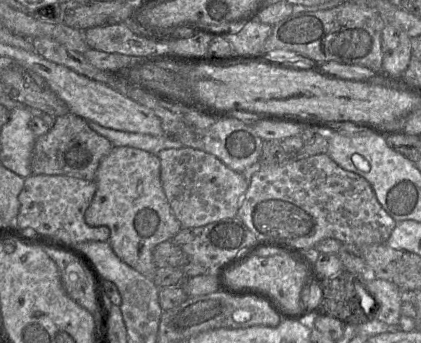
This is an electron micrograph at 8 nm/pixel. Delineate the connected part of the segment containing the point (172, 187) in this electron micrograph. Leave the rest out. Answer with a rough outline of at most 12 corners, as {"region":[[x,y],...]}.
{"region":[[190,147],[157,156],[181,228],[237,216],[242,173]]}

